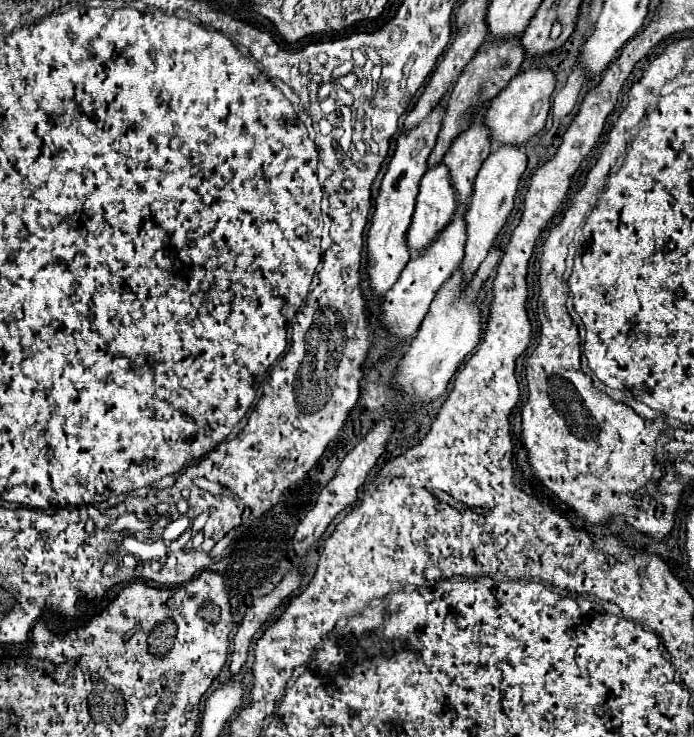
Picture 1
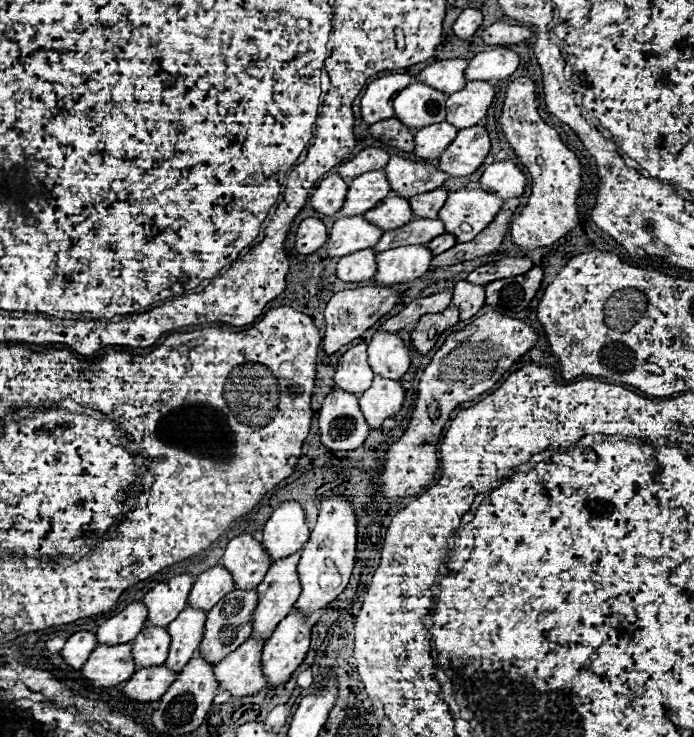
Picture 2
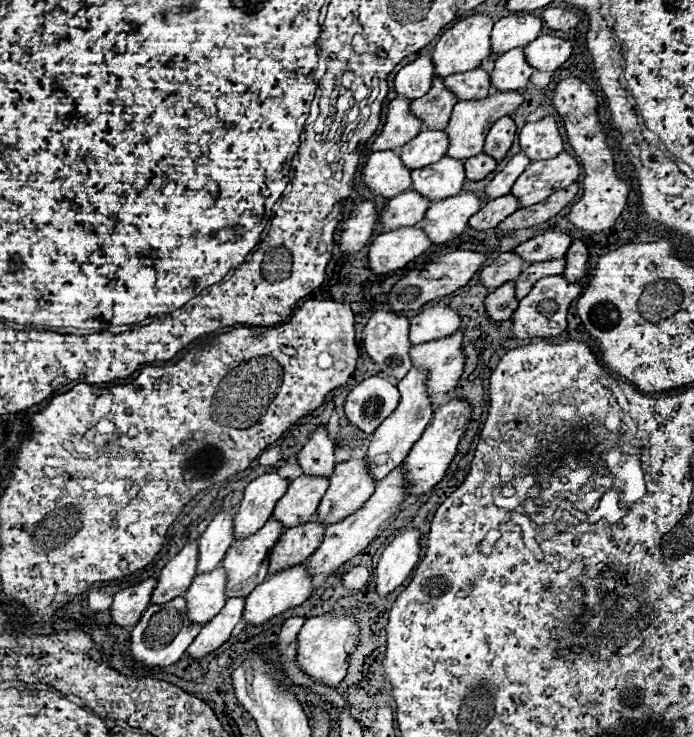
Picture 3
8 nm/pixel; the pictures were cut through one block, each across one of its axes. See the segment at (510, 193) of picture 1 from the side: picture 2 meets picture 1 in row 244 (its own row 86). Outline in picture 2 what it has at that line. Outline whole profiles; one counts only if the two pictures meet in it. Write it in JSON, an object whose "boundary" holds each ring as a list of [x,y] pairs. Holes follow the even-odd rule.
{"boundary":[[[468,82],[460,92],[454,92],[446,100],[446,120],[456,124],[458,130],[476,126],[488,112],[494,98],[494,90],[488,82]]]}

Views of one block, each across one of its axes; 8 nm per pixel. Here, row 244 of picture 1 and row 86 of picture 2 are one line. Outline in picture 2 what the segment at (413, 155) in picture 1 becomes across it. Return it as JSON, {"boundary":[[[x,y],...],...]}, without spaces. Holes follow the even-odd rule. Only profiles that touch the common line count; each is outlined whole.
{"boundary":[[[390,74],[390,76],[370,82],[360,102],[362,118],[368,124],[374,124],[376,120],[388,120],[388,116],[394,116],[392,100],[396,92],[404,90],[410,82],[412,82],[410,74]]]}

